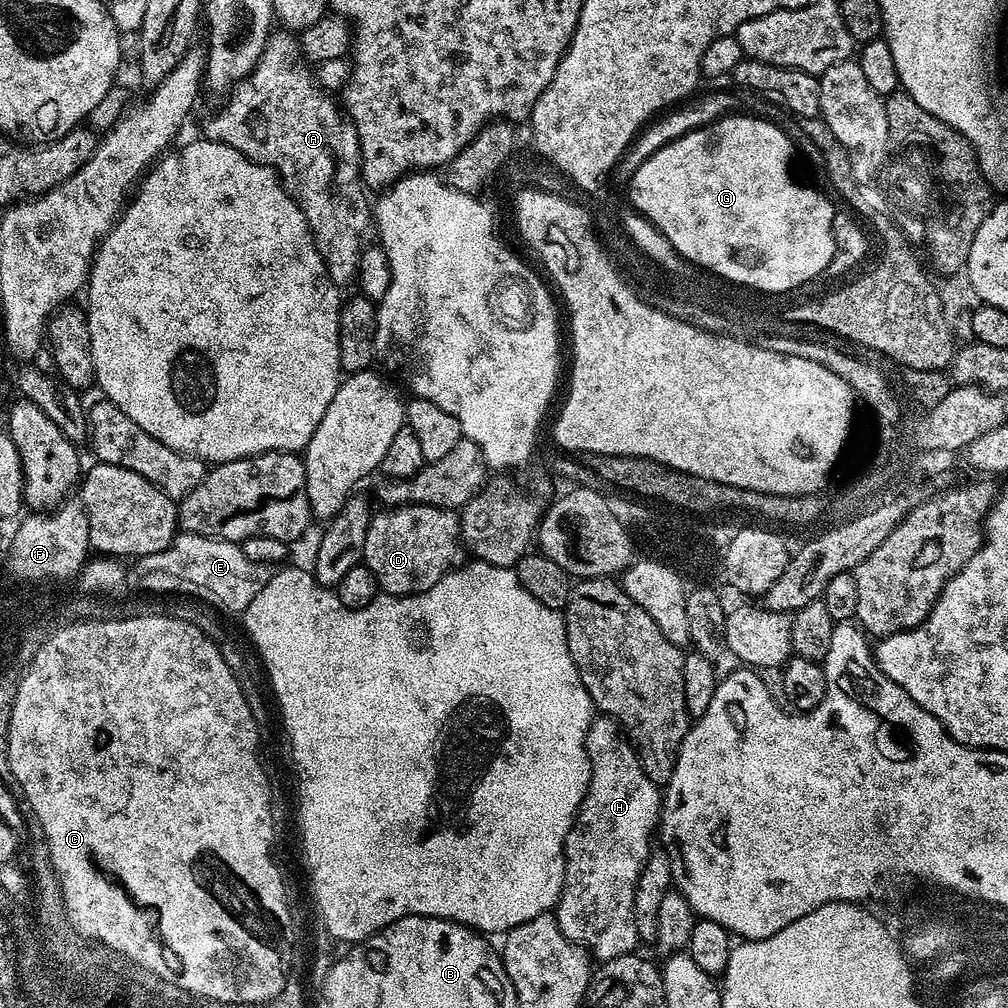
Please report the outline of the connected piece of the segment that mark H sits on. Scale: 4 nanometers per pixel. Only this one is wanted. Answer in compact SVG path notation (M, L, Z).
M603 714L597 715L595 719L593 719L592 725L588 727L584 745L586 746L586 754L590 758L592 773L590 774L588 793L584 795L584 800L580 803L576 821L572 823L572 829L566 834L566 842L564 843L564 885L562 886L560 901L556 903L554 909L554 915L556 925L560 927L562 934L567 940L573 940L575 944L579 944L581 948L587 951L593 961L603 962L613 960L619 956L627 956L637 951L636 944L638 945L640 935L636 929L636 919L634 918L634 890L638 886L638 878L642 874L642 866L648 861L650 855L648 839L650 839L651 836L653 839L654 829L658 824L662 792L657 784L650 782L650 778L646 778L646 774L640 765L640 757L636 755L635 748L622 739L622 729L612 717Z

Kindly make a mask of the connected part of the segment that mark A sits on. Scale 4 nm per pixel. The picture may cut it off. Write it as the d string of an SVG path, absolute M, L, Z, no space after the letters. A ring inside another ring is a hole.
M287 30L273 31L256 69L227 93L228 101L209 118L203 135L238 150L255 164L263 164L276 173L306 218L312 240L326 266L326 274L330 274L338 286L351 285L355 281L362 245L365 243L364 231L370 228L370 200L368 204L360 179L360 143L352 121L341 111L337 101L335 104L316 85L311 71L313 69L301 57L297 37Z

